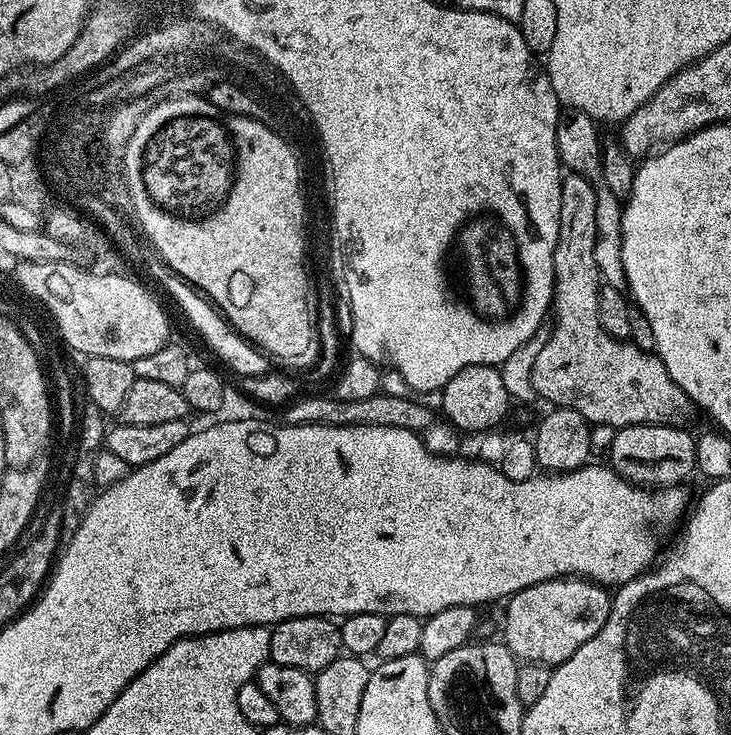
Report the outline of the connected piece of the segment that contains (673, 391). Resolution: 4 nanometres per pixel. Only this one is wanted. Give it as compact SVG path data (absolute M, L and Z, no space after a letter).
M568 174L563 177L562 180L562 214L558 218L558 246L554 246L554 278L556 279L556 285L552 291L552 307L550 309L551 315L556 315L556 322L551 325L552 333L550 334L550 340L546 346L542 349L542 354L538 355L537 361L534 362L532 380L533 390L535 395L541 400L549 400L549 405L558 408L569 408L570 410L576 410L579 414L582 414L583 418L588 420L590 425L593 424L609 424L615 428L629 428L631 424L670 424L673 426L679 425L684 422L684 419L688 416L688 408L690 409L690 401L681 390L680 387L674 382L674 378L670 378L670 374L666 370L666 366L660 361L660 357L651 353L643 352L638 346L632 344L628 340L616 340L610 334L606 334L606 330L602 330L602 322L598 322L598 294L602 287L602 281L598 265L594 258L595 248L595 202L596 202L596 190L597 185L593 183L591 179L584 176L575 174Z

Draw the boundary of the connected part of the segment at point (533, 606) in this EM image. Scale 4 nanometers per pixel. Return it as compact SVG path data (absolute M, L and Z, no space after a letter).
M561 578L526 586L507 597L507 604L508 609L504 612L502 640L508 645L512 655L520 662L555 666L569 660L574 654L574 650L578 650L583 644L590 642L590 638L594 638L594 634L598 634L598 630L602 630L602 626L606 626L606 618L610 618L612 609L612 596L605 585L593 584L591 580Z

